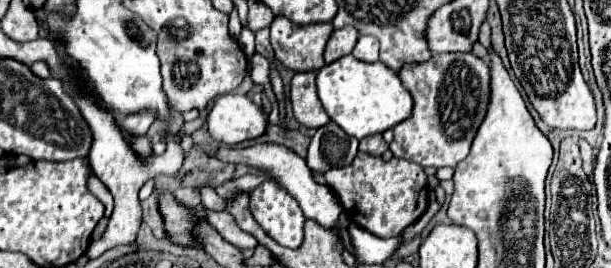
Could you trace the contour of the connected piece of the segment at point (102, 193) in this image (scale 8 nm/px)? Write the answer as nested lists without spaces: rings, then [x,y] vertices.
[[[94,175],[90,181],[88,181],[88,187],[90,187],[90,191],[104,203],[104,217],[110,217],[110,213],[112,213],[112,197],[110,197],[110,191],[106,189],[106,185],[102,185],[102,181]]]

